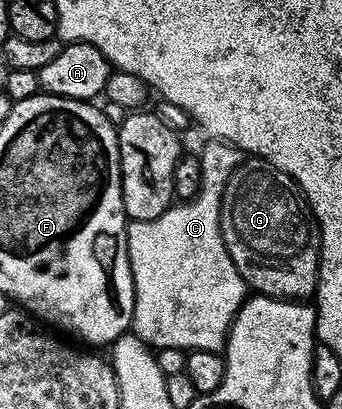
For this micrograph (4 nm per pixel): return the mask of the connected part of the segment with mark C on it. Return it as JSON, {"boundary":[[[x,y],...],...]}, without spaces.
{"boundary":[[[210,138],[208,142],[199,151],[203,181],[197,196],[169,206],[152,221],[130,222],[127,227],[129,264],[133,270],[135,285],[131,331],[153,349],[180,347],[186,352],[220,352],[225,346],[225,340],[229,338],[229,326],[247,298],[245,279],[235,269],[221,236],[223,189],[227,189],[231,173],[235,173],[235,169],[243,162],[243,153],[234,143],[227,143],[224,139]]]}

